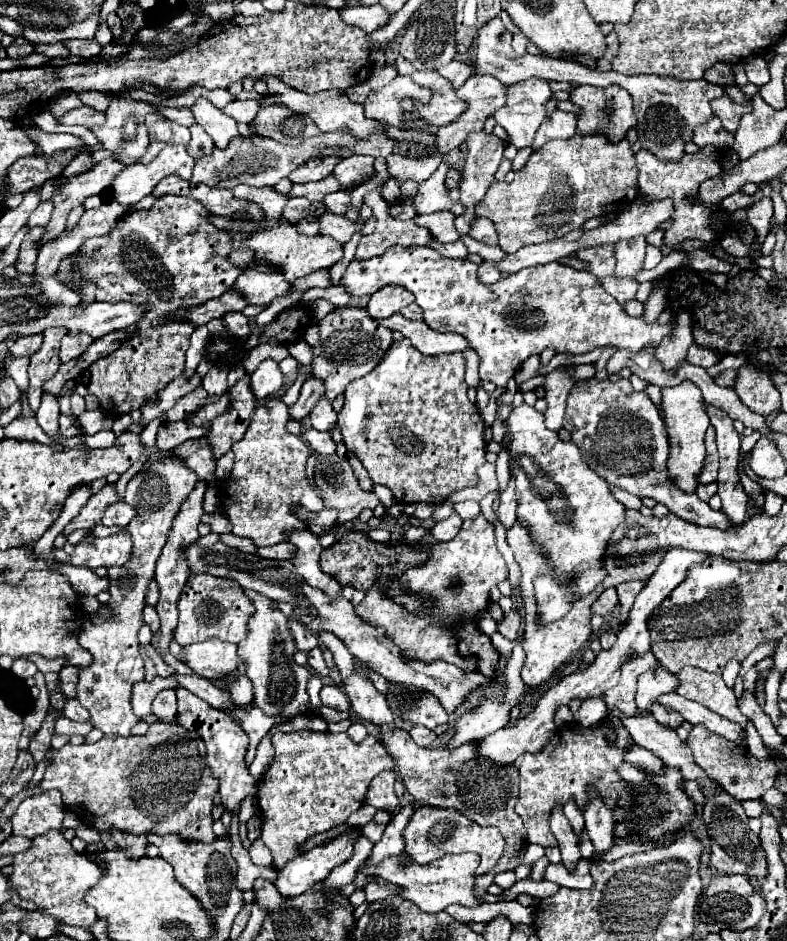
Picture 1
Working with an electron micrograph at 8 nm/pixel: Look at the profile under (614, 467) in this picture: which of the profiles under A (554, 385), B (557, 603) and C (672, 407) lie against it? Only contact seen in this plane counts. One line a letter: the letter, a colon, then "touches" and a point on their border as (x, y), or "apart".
A: touches (565, 404)
B: touches (587, 463)
C: touches (669, 446)

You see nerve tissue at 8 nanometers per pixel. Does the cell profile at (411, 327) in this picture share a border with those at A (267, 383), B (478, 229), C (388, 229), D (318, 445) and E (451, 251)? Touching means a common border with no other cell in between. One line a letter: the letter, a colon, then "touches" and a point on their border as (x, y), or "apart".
A: apart
B: apart
C: apart
D: apart
E: apart

